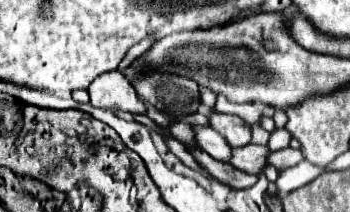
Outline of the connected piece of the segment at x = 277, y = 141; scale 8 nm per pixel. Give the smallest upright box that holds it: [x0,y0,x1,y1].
[268,129,292,151]

